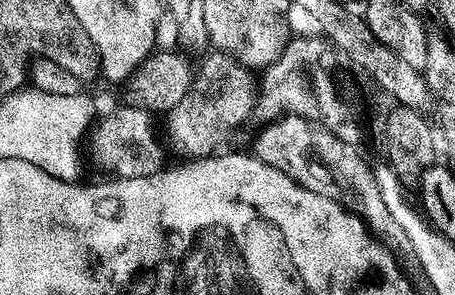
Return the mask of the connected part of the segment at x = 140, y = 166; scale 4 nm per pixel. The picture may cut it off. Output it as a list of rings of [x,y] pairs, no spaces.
[[[125,104],[119,108],[112,110],[103,121],[101,118],[89,130],[91,159],[106,172],[103,174],[114,179],[140,179],[144,175],[159,173],[164,168],[164,161],[162,149],[154,139],[151,113]]]

